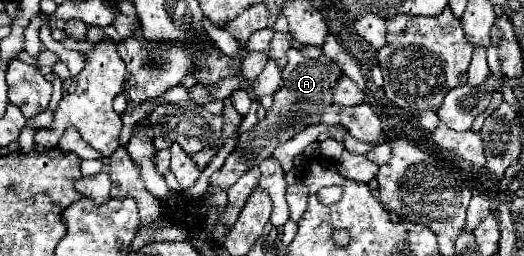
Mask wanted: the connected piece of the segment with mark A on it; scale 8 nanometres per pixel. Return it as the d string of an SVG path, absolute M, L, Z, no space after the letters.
M289 49L287 57L289 57L289 61L283 69L283 89L279 89L279 93L273 95L273 101L275 101L273 107L267 111L267 117L263 121L259 121L253 131L239 135L239 143L233 149L233 153L227 157L225 165L211 175L211 179L209 179L211 189L221 187L227 191L247 169L251 169L259 161L271 157L273 149L277 145L283 145L285 141L293 139L303 129L317 125L325 107L333 103L331 91L333 91L335 83L339 81L339 77L343 77L341 65L333 59L327 59L325 55L321 55L319 59L307 59L297 49Z

